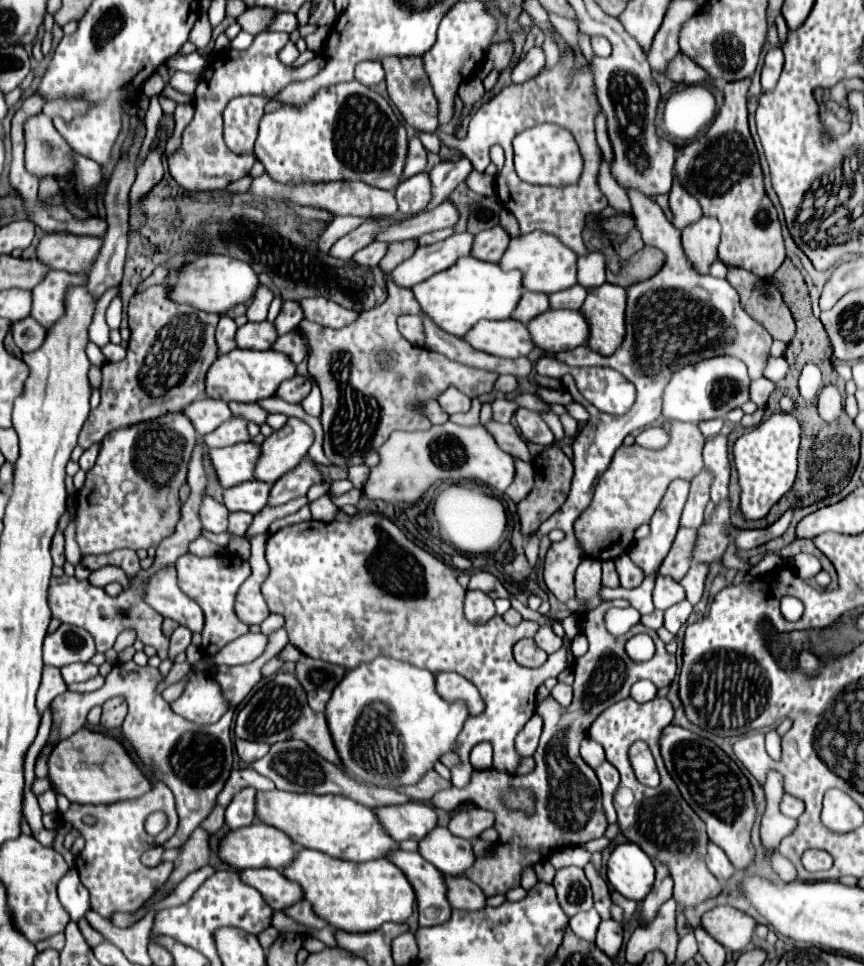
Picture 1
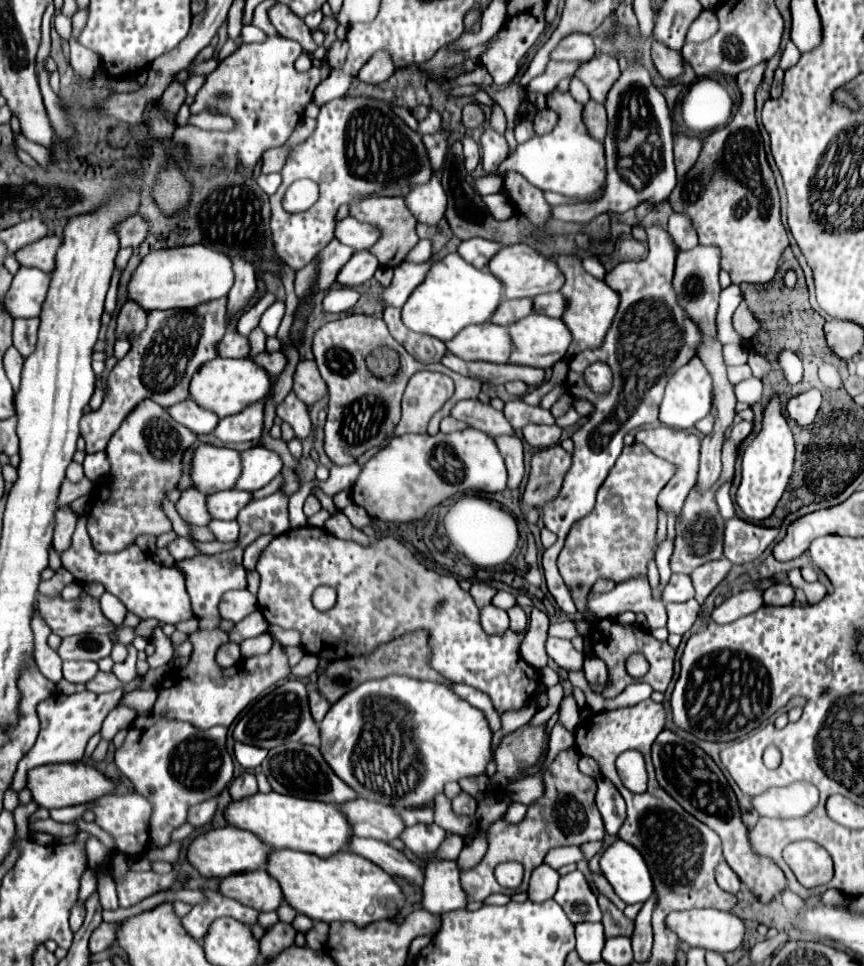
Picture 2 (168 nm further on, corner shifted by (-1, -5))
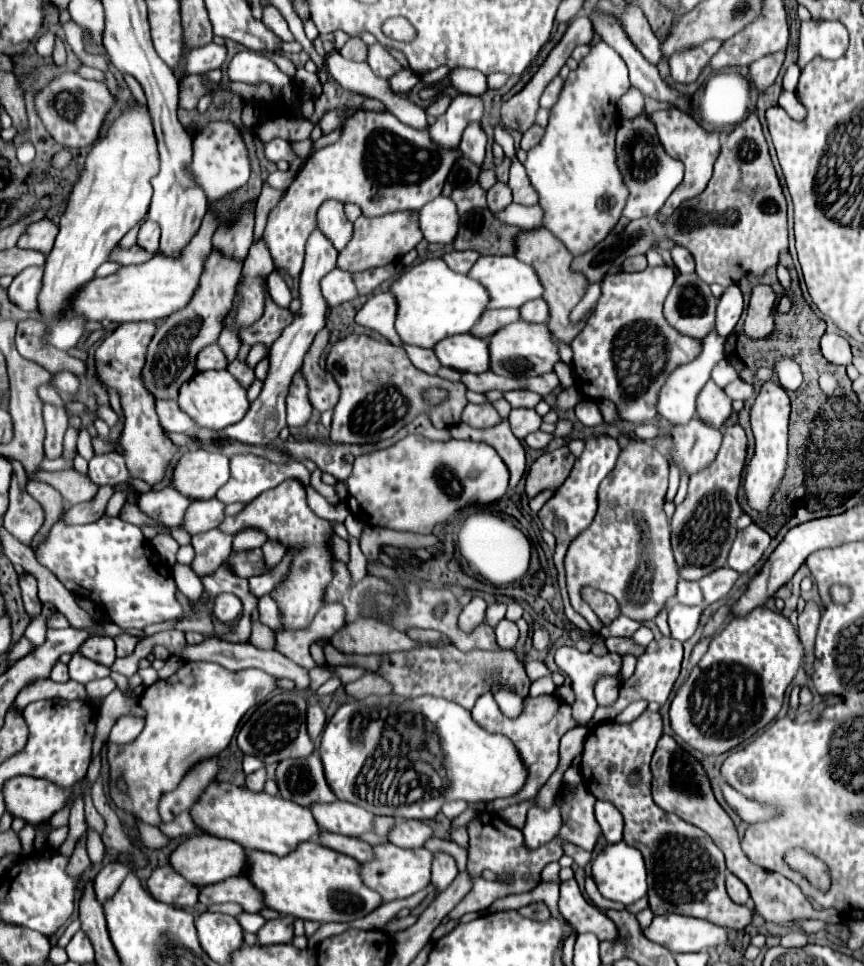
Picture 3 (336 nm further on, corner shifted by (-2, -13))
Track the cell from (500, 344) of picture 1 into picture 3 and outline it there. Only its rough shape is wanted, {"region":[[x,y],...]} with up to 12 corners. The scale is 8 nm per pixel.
{"region":[[458,334],[434,346],[458,372],[488,372],[488,340]]}

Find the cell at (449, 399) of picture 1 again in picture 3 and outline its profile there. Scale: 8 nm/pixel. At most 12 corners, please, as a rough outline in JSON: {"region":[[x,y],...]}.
{"region":[[468,404],[462,422],[492,428],[502,422],[492,404]]}

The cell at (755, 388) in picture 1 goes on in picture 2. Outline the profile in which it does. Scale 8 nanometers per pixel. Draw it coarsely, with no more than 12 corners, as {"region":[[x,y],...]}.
{"region":[[759,378],[735,384],[739,402],[753,406],[761,400],[763,384]]}

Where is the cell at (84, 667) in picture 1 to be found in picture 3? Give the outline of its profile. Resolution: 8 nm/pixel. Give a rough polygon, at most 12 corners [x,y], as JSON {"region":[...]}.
{"region":[[72,654],[70,680],[88,684],[108,676],[110,668]]}

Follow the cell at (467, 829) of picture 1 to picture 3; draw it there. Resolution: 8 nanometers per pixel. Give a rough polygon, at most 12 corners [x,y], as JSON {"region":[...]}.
{"region":[[374,846],[362,880],[384,898],[408,898],[430,884],[434,854]]}

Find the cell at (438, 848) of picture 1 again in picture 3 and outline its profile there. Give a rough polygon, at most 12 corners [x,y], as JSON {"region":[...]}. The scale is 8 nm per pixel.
{"region":[[402,820],[388,840],[400,848],[422,848],[432,828],[422,820]]}

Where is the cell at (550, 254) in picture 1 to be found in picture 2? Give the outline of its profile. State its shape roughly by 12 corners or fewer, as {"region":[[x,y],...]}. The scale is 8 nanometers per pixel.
{"region":[[527,244],[501,248],[487,268],[505,298],[559,292],[549,258]]}

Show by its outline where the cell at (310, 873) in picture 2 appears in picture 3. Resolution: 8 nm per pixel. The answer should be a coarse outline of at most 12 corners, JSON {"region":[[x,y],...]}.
{"region":[[306,842],[248,854],[268,908],[320,924],[382,904],[360,862]]}

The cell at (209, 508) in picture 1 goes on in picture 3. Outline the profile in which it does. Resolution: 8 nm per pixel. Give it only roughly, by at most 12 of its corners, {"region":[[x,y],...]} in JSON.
{"region":[[172,486],[138,496],[166,526],[182,526],[190,502]]}

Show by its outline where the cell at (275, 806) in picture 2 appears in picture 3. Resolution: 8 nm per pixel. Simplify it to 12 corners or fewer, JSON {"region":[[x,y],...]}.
{"region":[[210,784],[204,832],[278,856],[322,832],[310,808]]}

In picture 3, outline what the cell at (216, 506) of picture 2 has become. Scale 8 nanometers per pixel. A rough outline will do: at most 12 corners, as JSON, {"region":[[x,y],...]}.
{"region":[[218,498],[192,502],[186,532],[218,528],[226,520],[226,504]]}

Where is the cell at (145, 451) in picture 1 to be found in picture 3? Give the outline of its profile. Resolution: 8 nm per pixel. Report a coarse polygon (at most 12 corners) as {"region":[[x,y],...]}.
{"region":[[124,322],[96,350],[120,392],[130,478],[162,482],[178,450],[140,380],[154,322]]}

